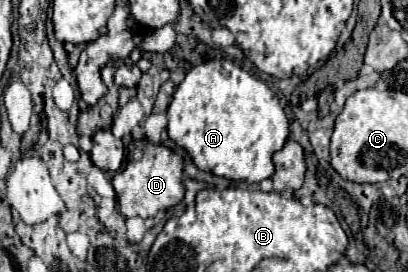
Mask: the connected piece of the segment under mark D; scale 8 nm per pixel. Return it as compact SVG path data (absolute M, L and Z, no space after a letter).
M146 139L134 141L128 147L128 163L112 179L118 211L122 217L156 217L158 211L166 211L178 205L184 197L182 185L182 157L164 145L152 145Z

